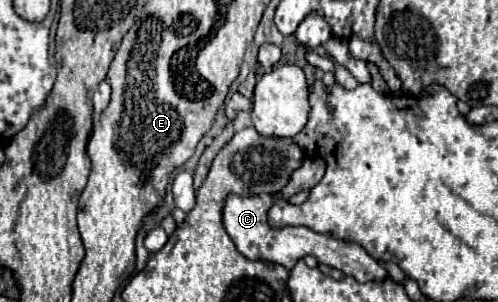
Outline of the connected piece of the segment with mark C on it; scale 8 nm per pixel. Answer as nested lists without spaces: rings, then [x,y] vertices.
[[[230,194],[226,200],[226,206],[224,206],[226,232],[230,234],[238,252],[244,254],[246,258],[282,264],[284,268],[292,270],[298,260],[302,260],[306,254],[312,254],[322,264],[338,268],[344,274],[354,276],[358,282],[368,282],[368,280],[380,282],[380,280],[388,278],[388,272],[384,270],[384,266],[380,262],[376,262],[374,258],[370,258],[366,254],[366,250],[360,248],[358,244],[346,244],[342,240],[328,238],[326,234],[318,234],[318,232],[304,228],[304,226],[298,226],[298,228],[288,226],[282,230],[272,228],[268,224],[268,210],[272,204],[274,204],[274,200],[268,194],[258,194],[258,196],[234,196],[234,194]]]

